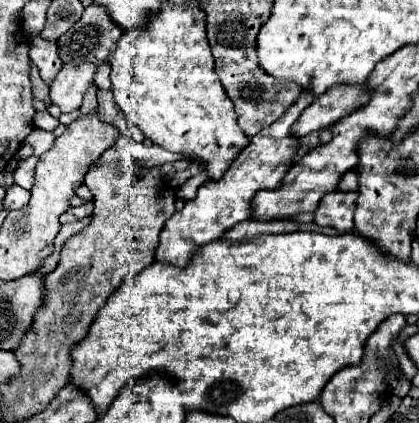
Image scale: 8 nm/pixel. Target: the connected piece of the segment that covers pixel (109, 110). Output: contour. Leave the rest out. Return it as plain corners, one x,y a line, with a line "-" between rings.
97,91
97,101
99,101
99,107
97,107
97,115
103,123
109,123
113,127
119,129
121,135
129,135
129,131
125,131
125,123
121,121
121,111
117,109
115,101
113,101
113,93
111,91

